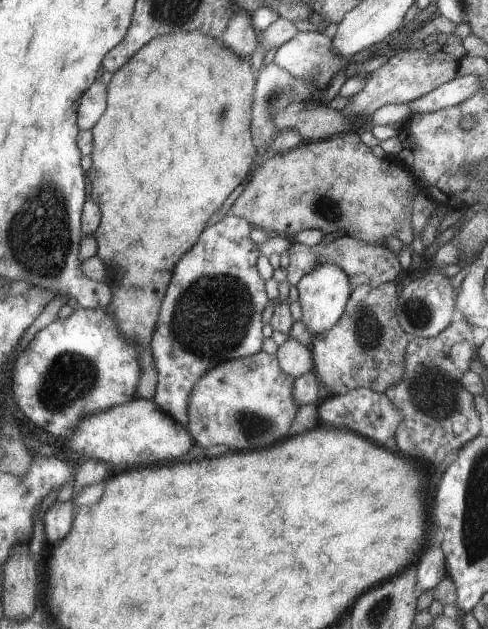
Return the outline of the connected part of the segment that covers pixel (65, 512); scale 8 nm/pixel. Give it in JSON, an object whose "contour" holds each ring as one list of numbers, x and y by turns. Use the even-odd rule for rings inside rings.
{"contour":[[71,499,67,502,56,500,48,508,43,518,47,542,57,545,66,537,70,527,73,527,73,516,75,515,73,509,75,507]]}

